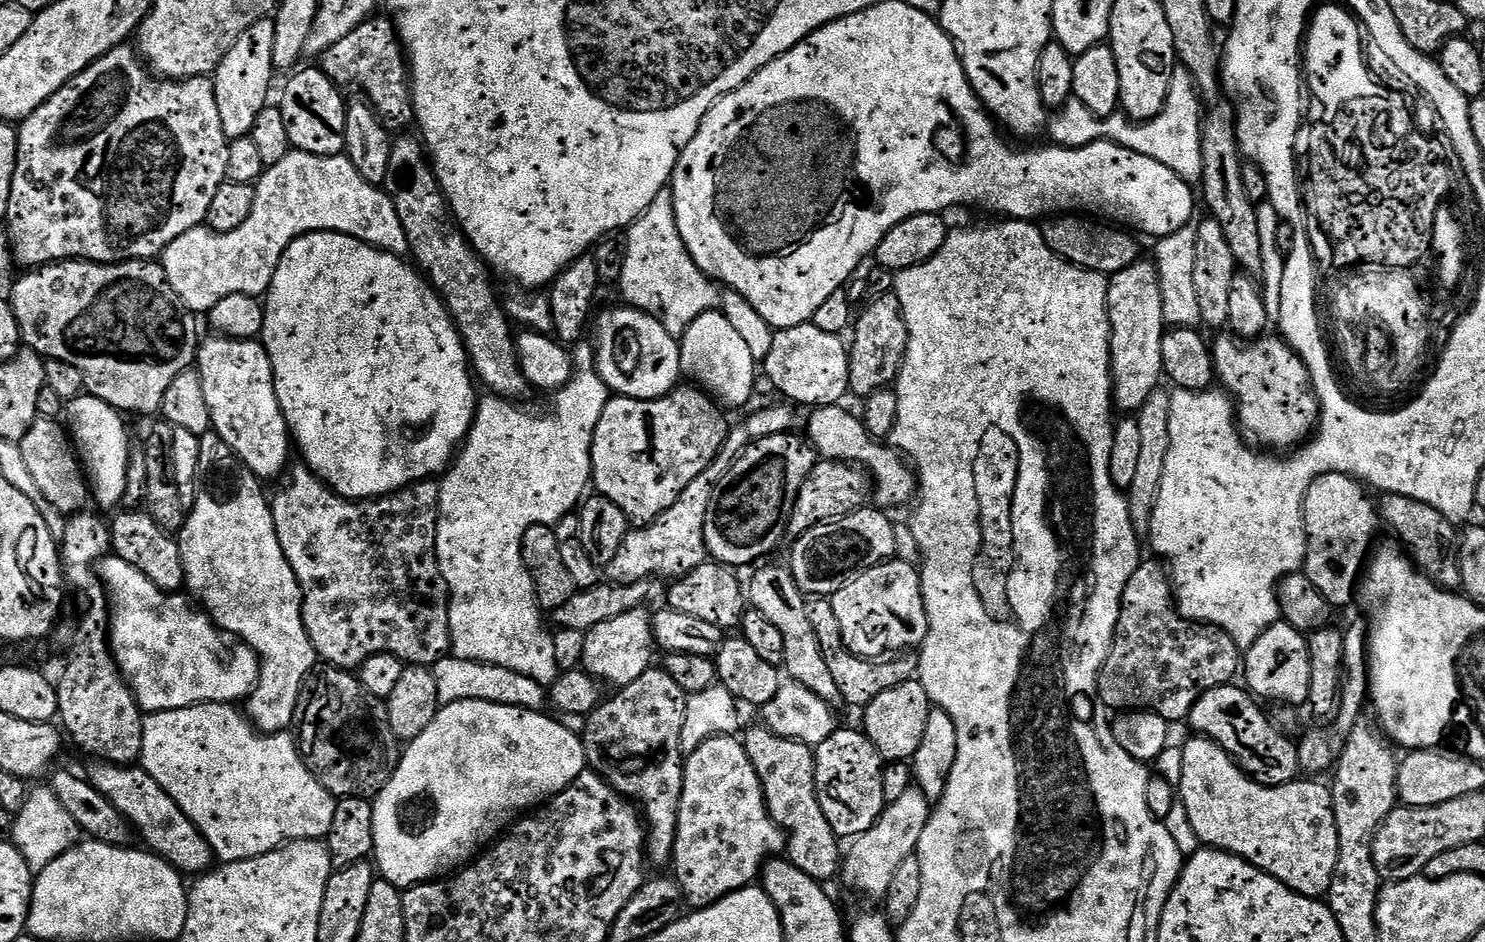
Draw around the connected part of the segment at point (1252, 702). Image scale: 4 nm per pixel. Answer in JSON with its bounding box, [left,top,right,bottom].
[1187,683,1302,788]

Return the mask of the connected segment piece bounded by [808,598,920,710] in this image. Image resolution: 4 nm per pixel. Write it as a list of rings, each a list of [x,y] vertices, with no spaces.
[[[816,598],[809,603],[810,626],[814,626],[814,635],[818,637],[818,646],[822,646],[822,658],[826,658],[826,667],[830,670],[838,691],[842,693],[844,704],[853,704],[857,710],[868,707],[878,694],[886,694],[886,690],[894,690],[894,686],[902,686],[902,682],[917,679],[920,670],[920,657],[916,654],[900,654],[895,658],[865,658],[855,656],[844,646],[844,639],[838,626],[838,618],[834,618],[831,599]]]

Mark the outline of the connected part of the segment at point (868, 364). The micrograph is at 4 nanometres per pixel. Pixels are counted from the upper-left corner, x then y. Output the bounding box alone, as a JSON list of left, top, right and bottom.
[848,291,908,398]

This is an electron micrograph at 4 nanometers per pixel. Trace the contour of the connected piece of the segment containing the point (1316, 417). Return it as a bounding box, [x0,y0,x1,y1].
[1211,334,1320,450]

